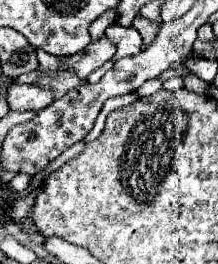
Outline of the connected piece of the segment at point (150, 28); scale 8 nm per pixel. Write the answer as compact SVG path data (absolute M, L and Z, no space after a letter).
M135 17L131 25L141 33L145 45L149 45L149 43L153 41L153 37L157 35L157 31L159 31L159 23L149 21L149 19L145 19L145 17Z

